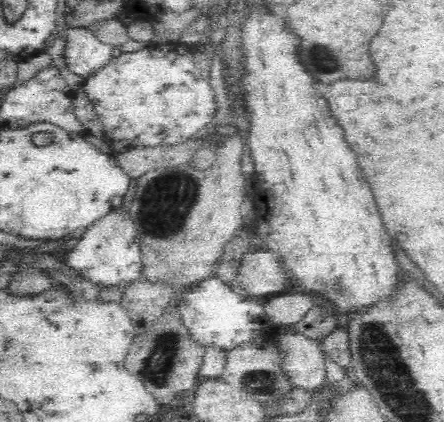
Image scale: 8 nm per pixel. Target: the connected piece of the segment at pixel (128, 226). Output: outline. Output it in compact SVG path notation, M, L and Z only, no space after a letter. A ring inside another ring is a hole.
M115 209L101 217L101 221L95 221L87 227L81 241L75 247L75 257L65 257L65 263L71 268L83 273L93 283L103 285L115 285L119 281L135 281L141 275L141 253L139 245L133 243L137 235L135 223L127 209ZM81 255L81 257L79 257Z

